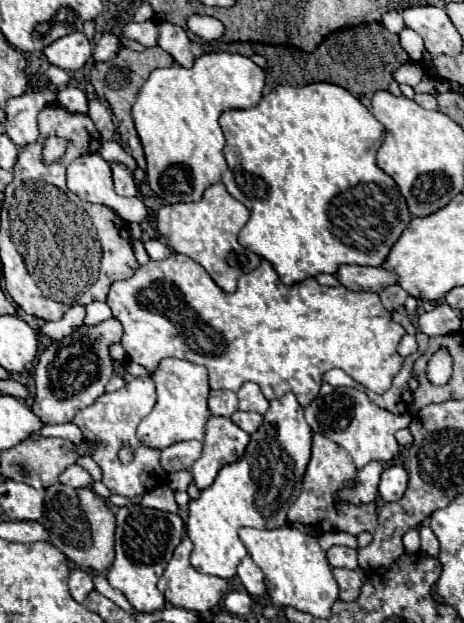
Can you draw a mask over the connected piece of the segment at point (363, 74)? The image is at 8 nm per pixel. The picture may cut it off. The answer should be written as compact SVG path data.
M361 24L355 28L339 30L327 36L323 44L311 54L301 52L299 48L293 46L267 46L267 44L251 44L251 50L267 60L267 82L265 82L267 92L277 84L291 86L295 82L297 86L305 86L311 82L329 82L357 96L365 108L371 108L373 92L385 90L393 80L393 72L411 60L407 58L407 52L401 48L399 36L387 32L379 24Z

